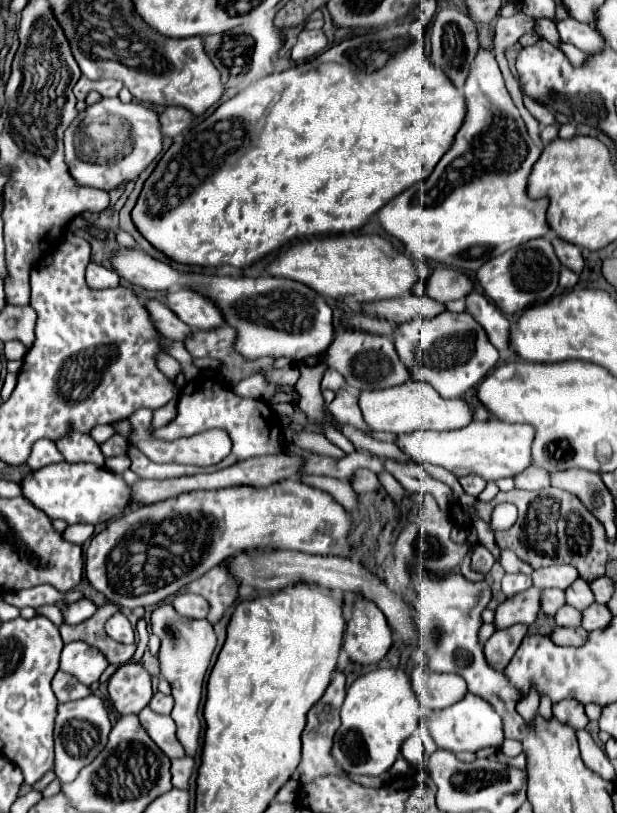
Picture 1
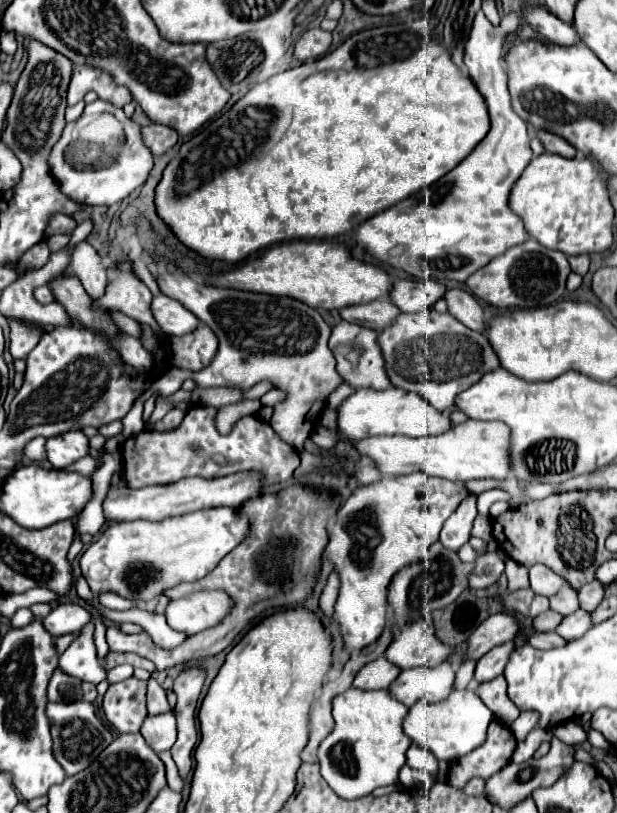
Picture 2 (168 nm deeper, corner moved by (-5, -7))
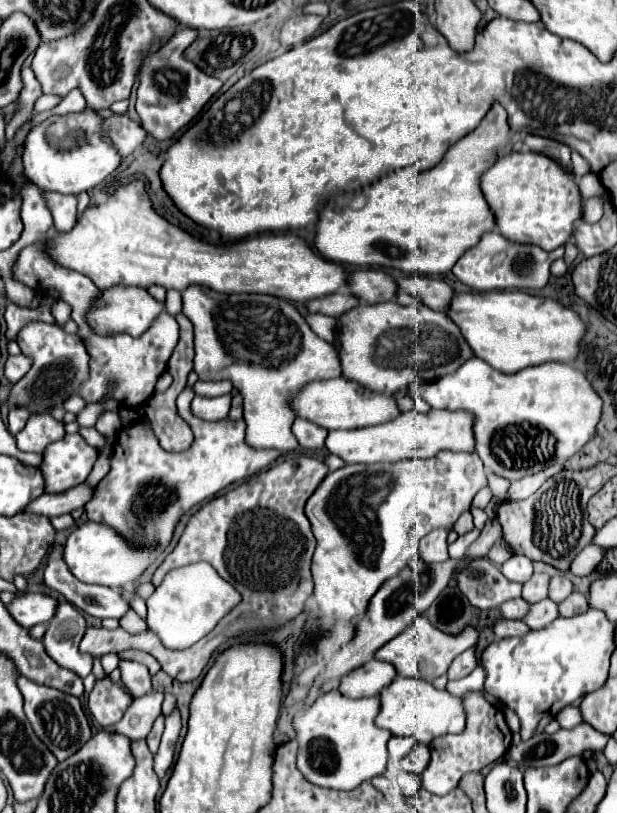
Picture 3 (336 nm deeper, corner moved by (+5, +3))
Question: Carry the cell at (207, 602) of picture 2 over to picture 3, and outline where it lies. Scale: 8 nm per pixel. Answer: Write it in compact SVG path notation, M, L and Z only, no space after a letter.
M196 562L166 574L164 582L146 600L146 624L158 634L166 648L184 650L204 638L218 624L218 620L228 614L238 602L240 594L232 584L228 584L210 564Z

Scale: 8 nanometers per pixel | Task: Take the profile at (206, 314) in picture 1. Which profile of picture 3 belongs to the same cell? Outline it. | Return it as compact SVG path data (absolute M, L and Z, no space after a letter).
M116 286L110 290L102 290L98 304L88 314L90 326L100 334L114 334L114 332L128 332L132 336L140 336L144 330L148 330L154 320L166 310L164 302L152 298L146 288L130 288L130 286Z

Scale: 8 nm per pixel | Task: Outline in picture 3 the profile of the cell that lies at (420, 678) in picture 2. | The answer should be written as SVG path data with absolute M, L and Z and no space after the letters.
M370 660L368 664L352 670L348 676L344 676L338 690L352 698L378 696L384 688L388 688L388 684L394 682L396 676L398 676L398 672L392 664L386 664L382 660Z

